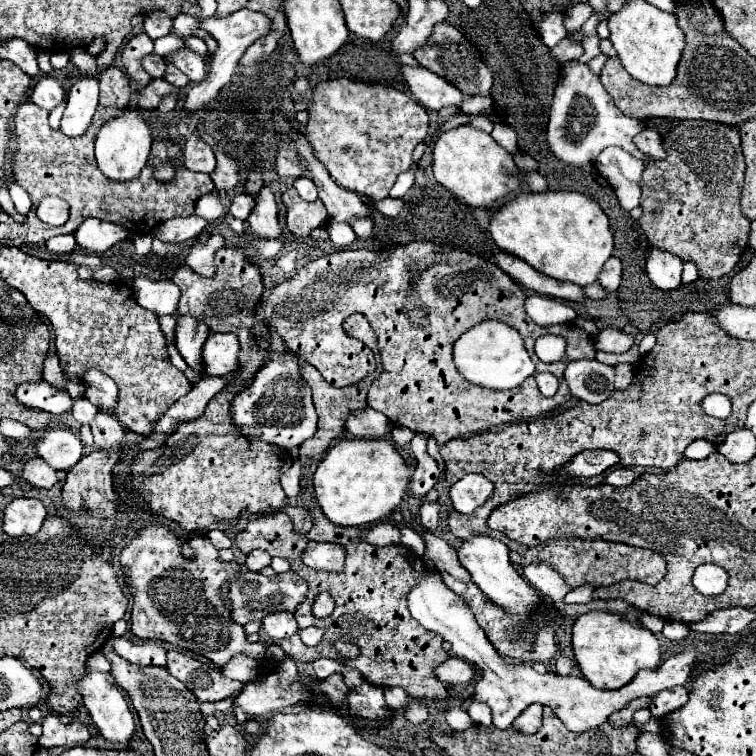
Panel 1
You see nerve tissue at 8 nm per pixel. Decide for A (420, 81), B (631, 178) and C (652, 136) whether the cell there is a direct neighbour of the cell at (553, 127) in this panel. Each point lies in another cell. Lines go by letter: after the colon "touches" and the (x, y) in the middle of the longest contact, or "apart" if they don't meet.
A: apart
B: touches (623, 150)
C: touches (639, 148)

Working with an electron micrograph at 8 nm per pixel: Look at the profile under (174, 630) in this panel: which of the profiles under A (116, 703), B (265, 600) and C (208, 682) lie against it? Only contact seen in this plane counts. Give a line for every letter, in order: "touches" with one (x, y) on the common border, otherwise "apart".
A: apart
B: touches (230, 613)
C: touches (215, 664)

